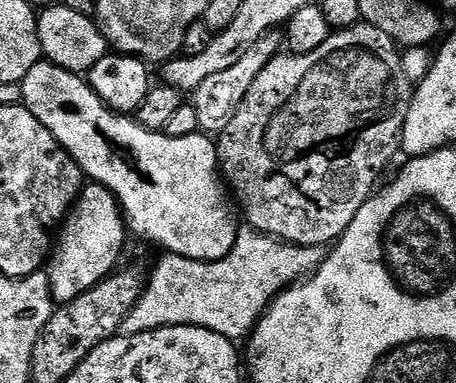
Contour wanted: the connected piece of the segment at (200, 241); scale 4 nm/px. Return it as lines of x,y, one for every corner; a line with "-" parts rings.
46,59
38,61
33,67
33,71
29,71
29,75
25,75
25,79
21,82
21,88
23,91
22,104
26,109
54,135
57,139
57,143
61,143
63,150
83,168
84,174
86,174
94,184
105,186
106,189
118,199
119,207
122,209
127,222
127,228
134,236
136,233
137,236
144,237
145,240
152,241
155,245
160,245
163,251
167,253
176,253
185,259
193,259
194,261
219,261
225,255
229,255
229,251
233,251
235,241
241,232
241,221
237,216
236,206
229,196
228,186
221,183
219,150
216,142
212,140
210,136
198,132
193,135
185,135
184,137
171,137
165,131
158,133
149,131
145,127
141,127
134,116
116,113
115,110
109,108
105,102
91,90
90,84
88,84
80,74
71,73
67,69
63,69
60,65
54,65
53,62

